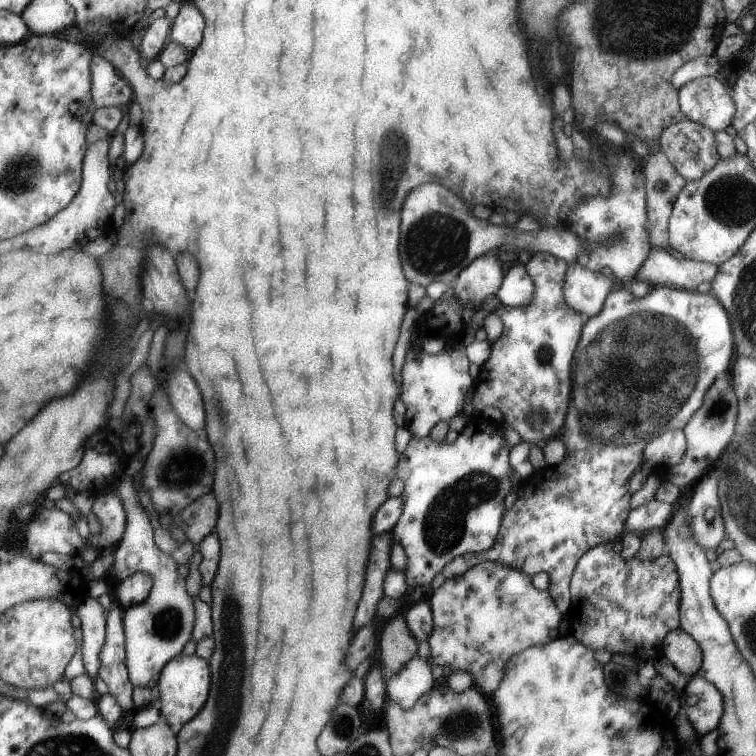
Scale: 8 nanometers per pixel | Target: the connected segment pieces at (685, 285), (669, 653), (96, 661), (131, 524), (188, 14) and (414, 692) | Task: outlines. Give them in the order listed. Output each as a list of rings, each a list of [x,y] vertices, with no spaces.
[[[654,249],[634,278],[648,282],[650,286],[669,286],[696,291],[702,282],[711,282],[718,265],[673,257],[666,249]]]
[[[681,626],[665,636],[666,658],[689,678],[697,675],[704,662],[704,650]]]
[[[88,598],[76,607],[83,632],[83,664],[85,673],[92,678],[97,677],[100,666],[100,653],[107,635],[107,616],[98,599]]]
[[[121,475],[114,489],[121,498],[127,516],[125,533],[115,548],[114,580],[123,580],[135,572],[145,572],[153,578],[146,600],[124,610],[125,663],[133,688],[149,686],[156,690],[161,670],[168,661],[183,652],[184,646],[191,639],[195,625],[194,598],[186,591],[186,579],[178,573],[179,564],[156,546],[153,526],[139,502],[132,476]]]
[[[182,4],[172,25],[169,40],[182,44],[192,54],[204,38],[204,16],[195,4]]]
[[[416,654],[401,671],[387,677],[386,690],[388,699],[398,703],[403,709],[411,709],[422,695],[434,686],[430,664]]]

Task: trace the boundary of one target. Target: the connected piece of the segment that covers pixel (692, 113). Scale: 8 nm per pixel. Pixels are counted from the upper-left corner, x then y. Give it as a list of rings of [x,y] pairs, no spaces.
[[[715,75],[688,81],[679,92],[681,108],[691,121],[706,125],[714,133],[733,124],[736,101]]]

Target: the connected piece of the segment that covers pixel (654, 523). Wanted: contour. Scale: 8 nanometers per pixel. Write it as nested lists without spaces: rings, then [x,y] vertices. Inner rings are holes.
[[[656,499],[646,502],[634,508],[629,512],[626,520],[625,531],[644,532],[663,530],[663,528],[671,521],[675,513],[675,505],[657,501]]]

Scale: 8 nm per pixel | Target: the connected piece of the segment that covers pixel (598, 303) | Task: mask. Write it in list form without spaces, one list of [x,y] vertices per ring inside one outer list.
[[[577,262],[568,264],[565,276],[565,301],[586,319],[603,307],[606,296],[617,286],[600,271],[590,271]]]

